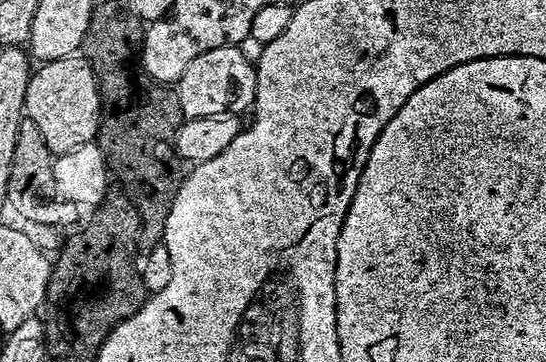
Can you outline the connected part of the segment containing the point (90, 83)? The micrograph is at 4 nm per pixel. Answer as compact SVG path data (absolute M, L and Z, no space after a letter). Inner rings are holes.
M71 56L41 63L30 76L25 117L40 128L44 144L48 144L50 153L55 156L95 141L98 120L102 117L102 101L98 95L98 81L85 57Z

